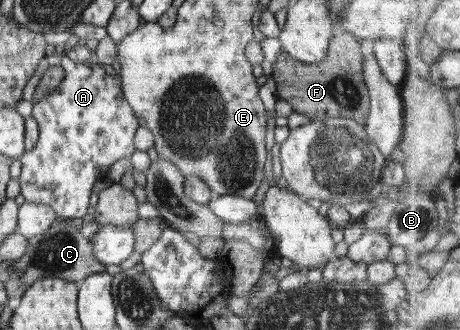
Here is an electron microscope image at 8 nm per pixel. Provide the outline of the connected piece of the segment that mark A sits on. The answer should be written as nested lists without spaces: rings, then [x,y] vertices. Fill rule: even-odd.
[[[63,52],[42,58],[30,78],[22,99],[34,104],[32,116],[38,123],[39,137],[34,149],[20,157],[21,194],[25,202],[50,206],[58,220],[87,219],[95,199],[92,188],[96,181],[107,176],[116,160],[130,158],[136,150],[134,137],[139,120],[124,98],[120,76],[108,75],[101,64],[74,62]],[[54,65],[64,70],[62,82],[46,98],[34,99],[42,76]]]

